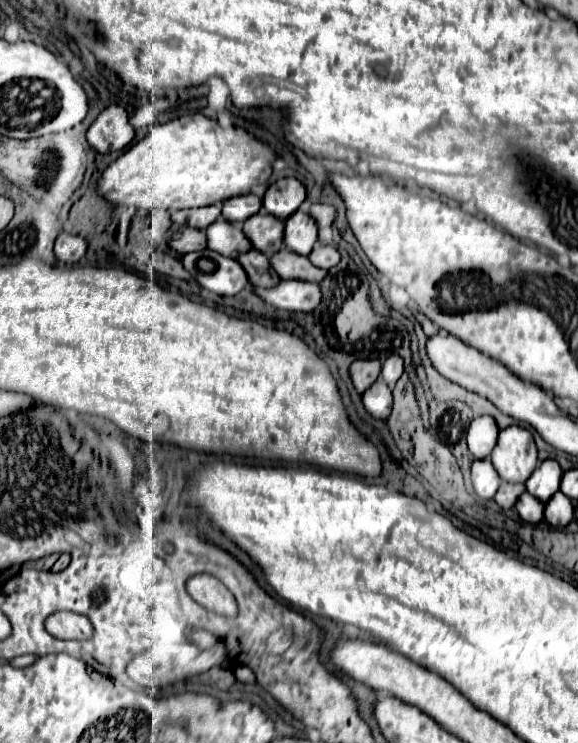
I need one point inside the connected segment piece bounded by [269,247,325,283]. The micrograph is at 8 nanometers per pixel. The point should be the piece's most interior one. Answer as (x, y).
(288, 265)

